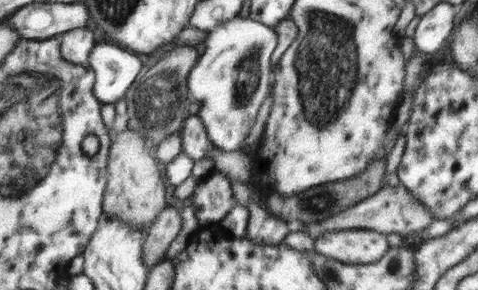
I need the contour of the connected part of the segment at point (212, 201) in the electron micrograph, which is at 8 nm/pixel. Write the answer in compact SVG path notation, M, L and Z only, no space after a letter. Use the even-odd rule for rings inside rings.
M216 173L199 182L191 203L201 228L211 223L220 223L236 205L235 192L230 178Z

